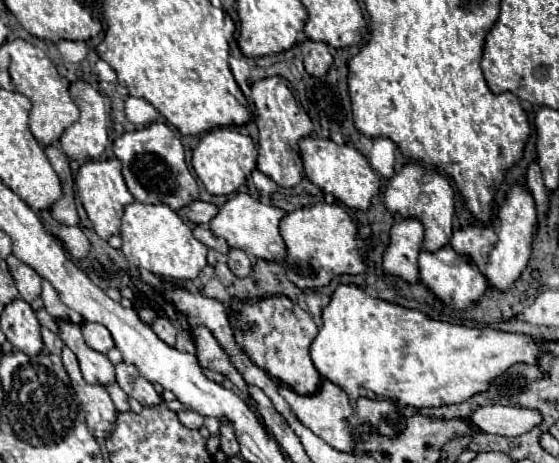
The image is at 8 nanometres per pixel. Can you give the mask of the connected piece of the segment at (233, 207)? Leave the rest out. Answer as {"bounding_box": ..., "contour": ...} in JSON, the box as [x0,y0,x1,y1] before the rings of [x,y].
{"bounding_box":[210,193,286,261],"contour":[[[236,193],[218,209],[216,217],[212,217],[210,229],[214,235],[226,239],[226,243],[230,247],[242,249],[244,253],[248,253],[252,257],[260,257],[260,259],[268,259],[268,261],[272,261],[272,259],[282,261],[286,257],[286,245],[278,231],[278,221],[282,217],[284,217],[282,209],[262,205],[260,201],[254,201],[254,197],[250,197],[248,193]]]}

